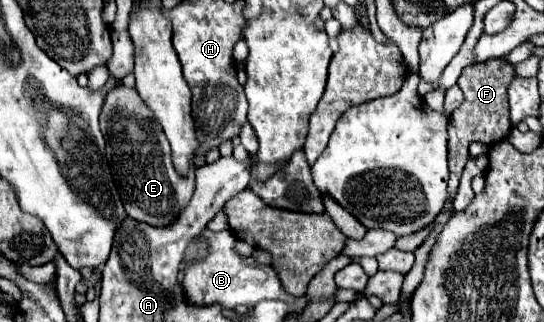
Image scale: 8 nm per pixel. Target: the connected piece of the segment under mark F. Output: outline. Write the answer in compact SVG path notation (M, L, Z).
M493 59L485 61L481 65L467 67L457 85L465 93L465 101L461 107L457 107L449 119L449 123L461 123L461 125L449 125L449 195L457 193L461 173L467 163L467 147L473 141L481 143L497 143L507 139L511 131L509 123L509 101L507 101L507 85L513 81L513 65L509 65L505 59Z

